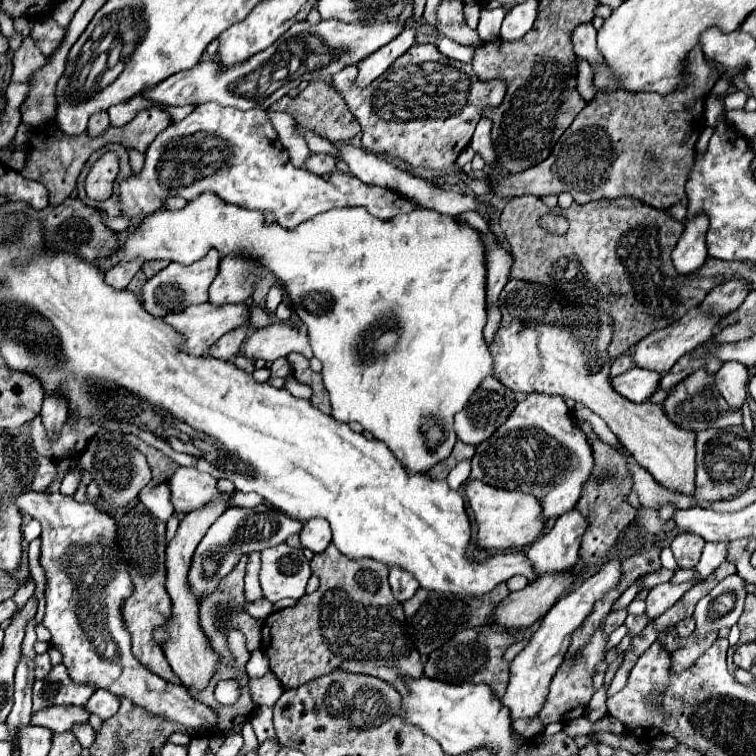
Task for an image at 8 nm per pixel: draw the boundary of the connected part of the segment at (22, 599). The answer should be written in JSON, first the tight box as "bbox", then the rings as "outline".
{"bbox":[13,578,35,617],"outline":[[[31,578],[31,580],[27,581],[27,583],[28,584],[22,585],[13,596],[13,600],[17,605],[17,610],[13,617],[15,617],[15,615],[18,614],[20,609],[27,603],[28,599],[34,594],[35,591],[34,579]]]}

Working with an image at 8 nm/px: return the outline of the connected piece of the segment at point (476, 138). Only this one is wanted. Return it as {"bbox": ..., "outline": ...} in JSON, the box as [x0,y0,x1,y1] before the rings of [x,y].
{"bbox":[469,118,495,164],"outline":[[[481,118],[479,124],[477,124],[477,130],[471,138],[471,144],[469,144],[475,152],[479,152],[483,156],[485,164],[491,164],[495,160],[495,150],[493,150],[493,144],[491,144],[491,125],[491,120]]]}

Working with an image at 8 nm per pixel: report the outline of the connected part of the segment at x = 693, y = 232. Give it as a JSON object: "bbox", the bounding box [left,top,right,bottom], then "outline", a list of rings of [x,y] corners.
{"bbox":[671,216,709,274],"outline":[[[697,216],[693,220],[687,220],[685,232],[681,234],[671,260],[679,274],[693,274],[707,258],[705,248],[705,232],[709,228],[709,220],[705,216]]]}

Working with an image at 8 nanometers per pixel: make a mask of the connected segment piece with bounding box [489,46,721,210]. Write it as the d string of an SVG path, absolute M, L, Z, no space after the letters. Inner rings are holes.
M695 46L687 58L687 74L689 74L689 78L685 80L685 84L681 84L669 96L659 96L659 94L649 94L649 92L631 94L625 90L619 90L613 94L599 92L577 114L577 118L567 128L567 132L563 132L563 136L559 138L551 156L545 162L541 162L525 172L519 172L519 174L503 176L497 180L489 178L491 192L505 200L515 198L515 196L527 196L527 194L543 198L549 194L569 192L577 204L587 204L587 202L601 200L601 198L615 200L615 198L627 196L627 198L635 198L643 204L655 206L657 210L667 210L669 206L685 200L687 198L685 184L687 184L691 166L695 164L695 144L697 144L697 138L701 136L703 120L705 120L703 118L705 96L709 94L713 84L721 78L721 70L715 66L715 62L707 62L707 58L703 58L703 50L699 50L699 46ZM649 156L655 156L657 162L655 162L655 166L645 170L643 162Z

